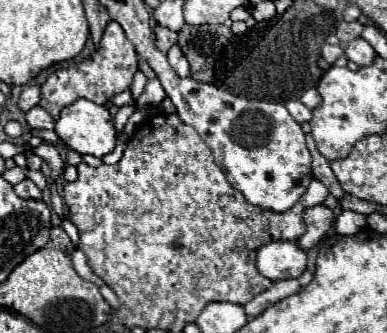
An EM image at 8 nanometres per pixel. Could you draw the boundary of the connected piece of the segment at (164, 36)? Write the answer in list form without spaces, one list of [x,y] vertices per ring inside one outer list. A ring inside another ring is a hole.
[[[157,25],[155,35],[157,35],[157,47],[159,47],[159,51],[163,51],[165,55],[167,55],[167,51],[177,43],[177,33],[173,33],[173,31],[165,29],[165,27],[159,27],[159,25]]]

